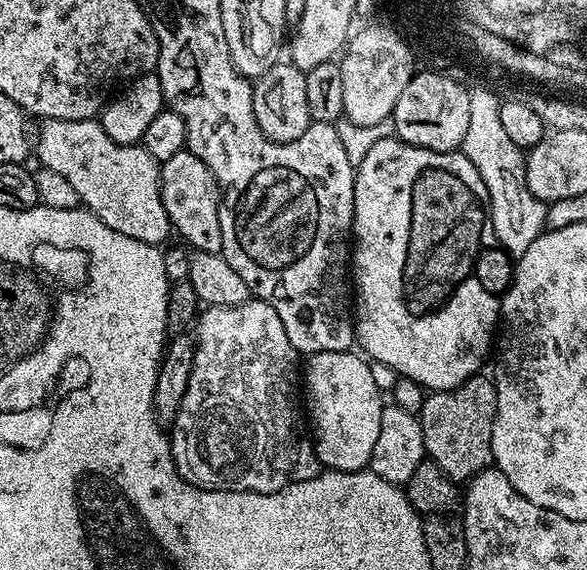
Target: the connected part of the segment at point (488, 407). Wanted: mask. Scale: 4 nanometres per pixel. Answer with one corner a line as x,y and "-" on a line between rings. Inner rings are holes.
478,372
453,390
439,390
426,397
420,412
423,444
428,461
458,484
468,483
493,462
491,436
497,419
497,383

